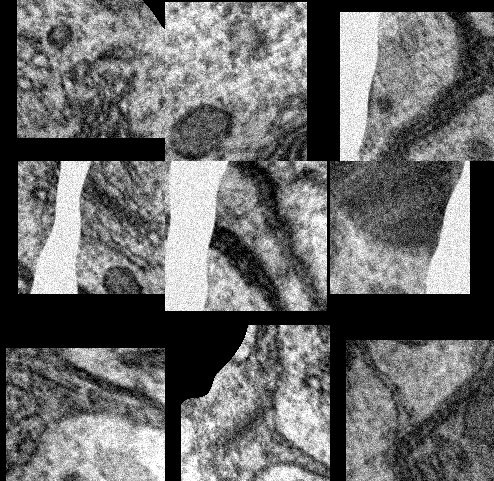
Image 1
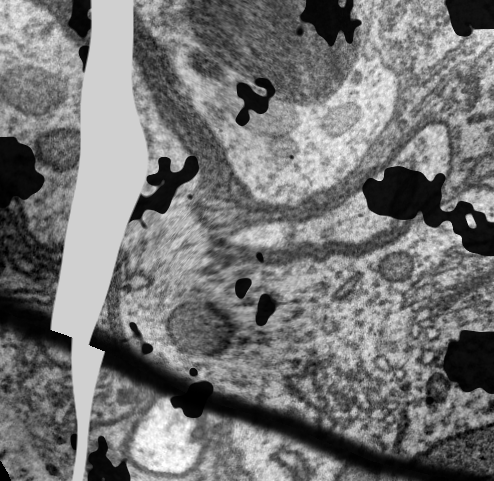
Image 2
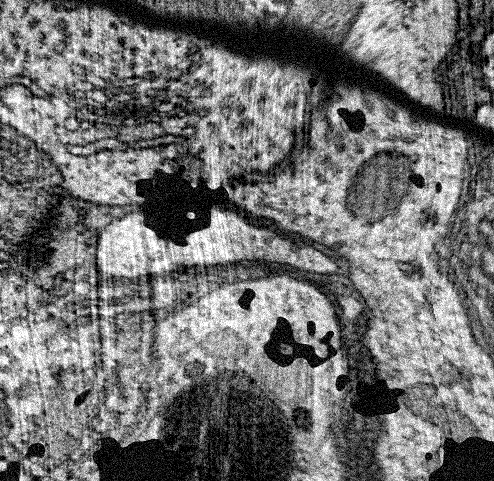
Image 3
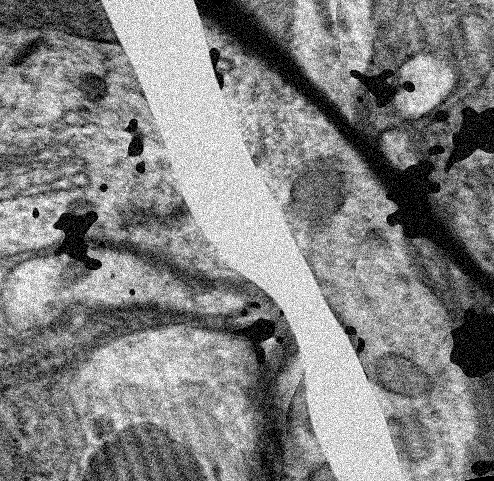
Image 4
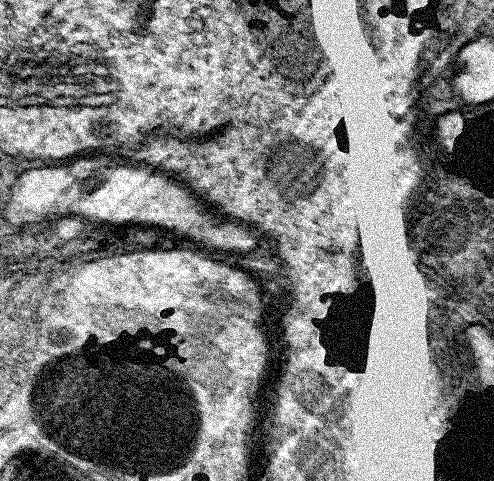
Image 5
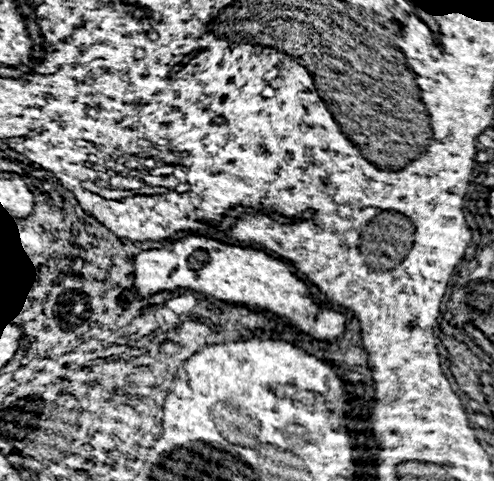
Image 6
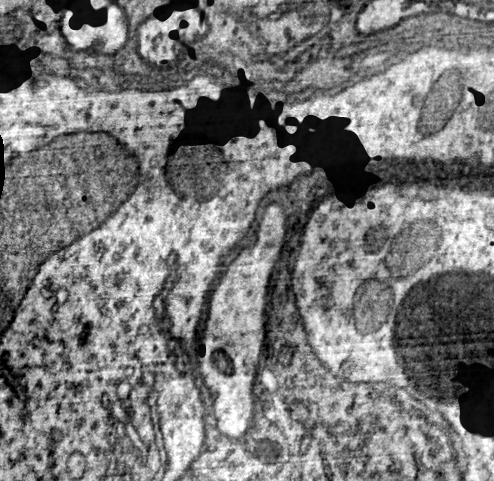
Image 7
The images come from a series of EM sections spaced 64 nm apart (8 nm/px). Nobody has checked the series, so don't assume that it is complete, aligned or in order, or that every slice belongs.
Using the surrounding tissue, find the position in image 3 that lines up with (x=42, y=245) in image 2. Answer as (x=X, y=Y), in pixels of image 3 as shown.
(x=450, y=295)

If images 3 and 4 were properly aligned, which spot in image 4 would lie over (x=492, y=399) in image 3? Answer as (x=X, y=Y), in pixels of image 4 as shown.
(x=449, y=401)

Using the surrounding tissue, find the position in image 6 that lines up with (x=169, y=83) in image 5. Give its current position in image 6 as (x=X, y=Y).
(x=245, y=169)

